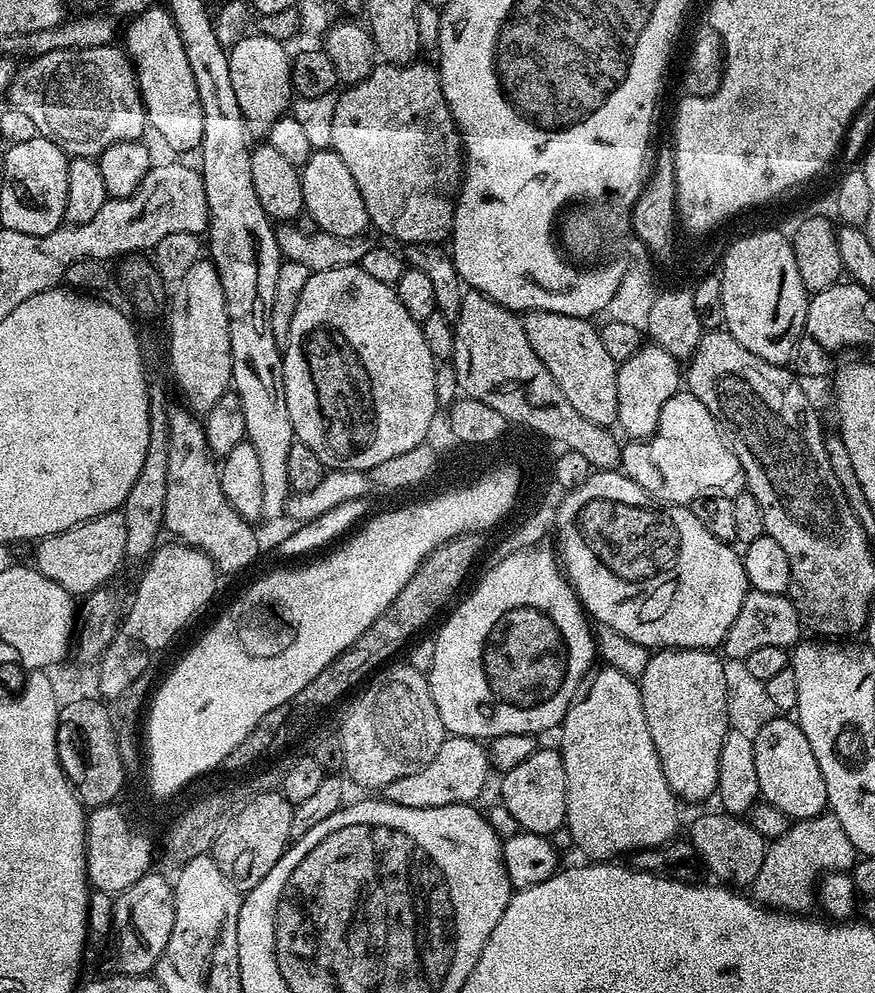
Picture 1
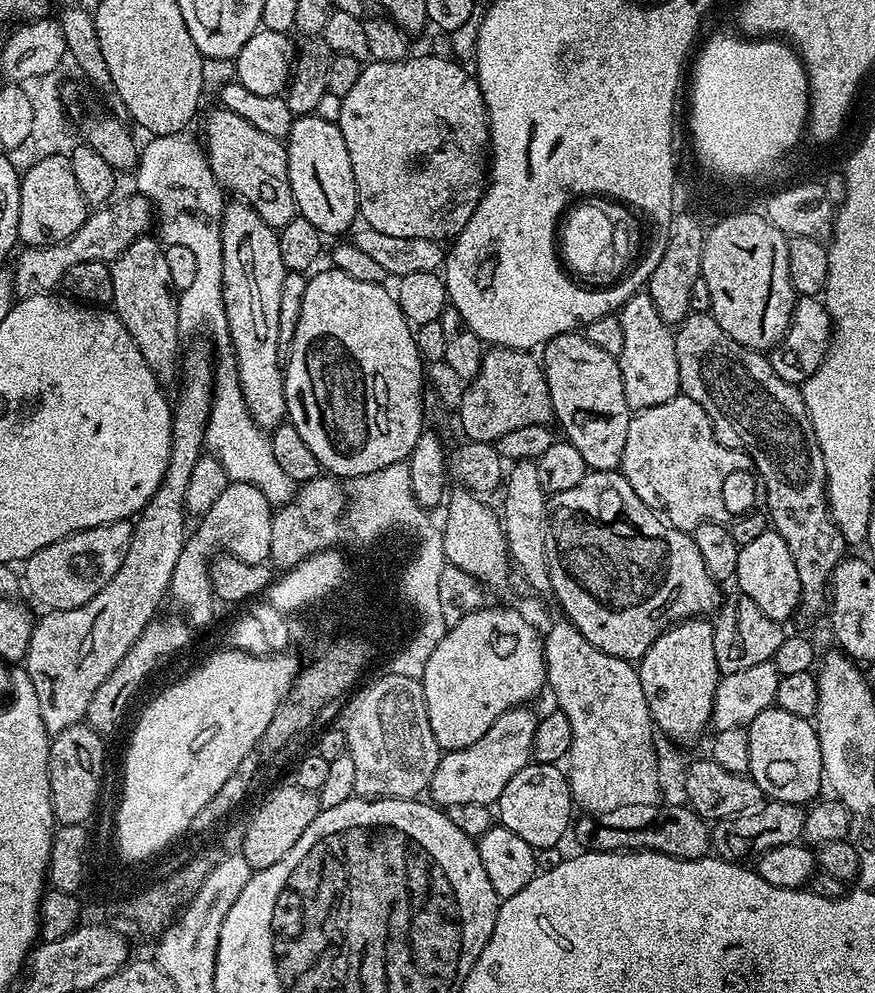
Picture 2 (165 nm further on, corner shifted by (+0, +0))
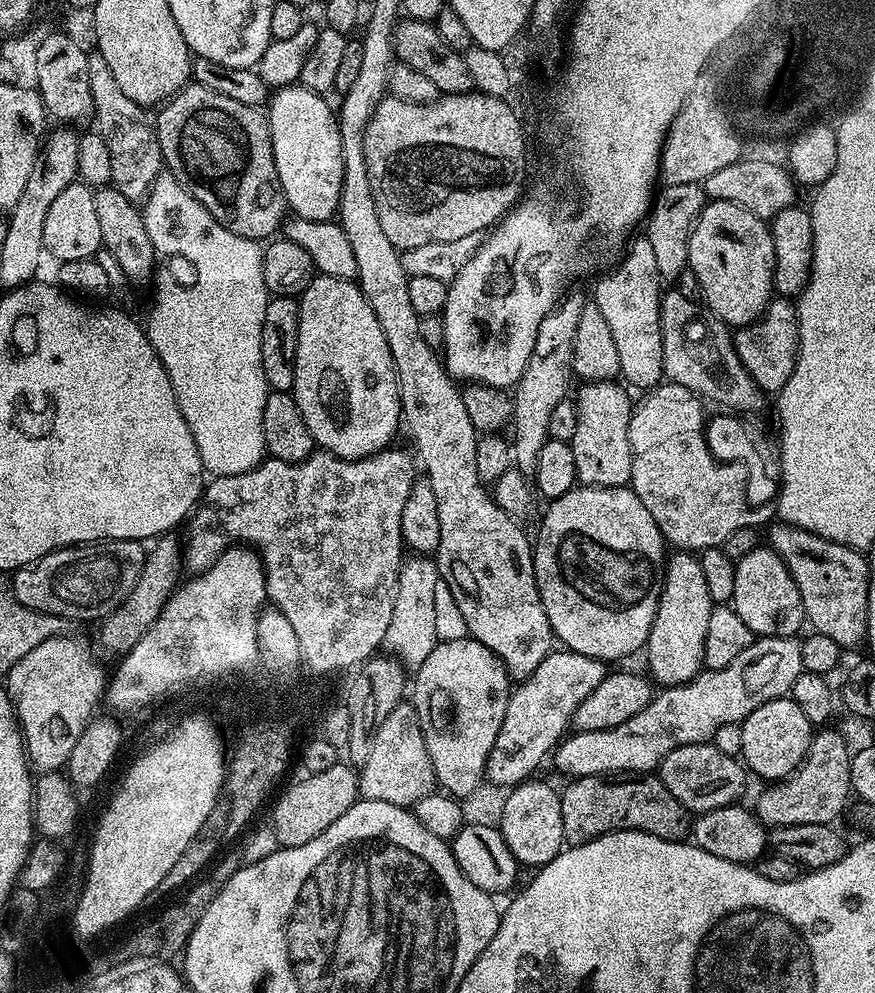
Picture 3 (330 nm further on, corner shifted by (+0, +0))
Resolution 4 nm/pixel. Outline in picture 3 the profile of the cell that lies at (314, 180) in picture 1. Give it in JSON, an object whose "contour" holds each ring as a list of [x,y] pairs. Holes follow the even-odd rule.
{"contour":[[[299,83],[290,84],[286,88],[277,88],[271,93],[270,99],[266,105],[266,115],[268,118],[268,129],[272,135],[272,153],[274,162],[278,170],[278,182],[284,191],[284,198],[287,207],[293,213],[307,220],[332,220],[337,215],[340,206],[340,195],[342,194],[342,174],[344,173],[344,163],[342,162],[342,137],[340,136],[340,126],[338,123],[337,113],[331,112],[329,107],[323,102],[321,93],[311,92],[300,87]]]}

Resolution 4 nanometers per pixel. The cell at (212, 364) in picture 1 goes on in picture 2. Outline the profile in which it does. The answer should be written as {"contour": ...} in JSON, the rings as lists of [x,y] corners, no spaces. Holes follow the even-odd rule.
{"contour":[[[204,344],[189,348],[187,345],[179,361],[180,393],[176,400],[174,396],[168,464],[154,498],[135,517],[128,553],[122,558],[122,566],[118,566],[118,574],[90,602],[66,610],[45,611],[45,616],[32,625],[28,655],[22,664],[28,669],[30,682],[34,682],[38,710],[49,734],[66,730],[66,726],[74,726],[87,717],[94,690],[110,678],[110,670],[126,658],[149,622],[157,619],[156,611],[164,596],[166,600],[169,595],[174,566],[178,566],[178,554],[182,554],[186,539],[186,485],[206,448],[204,438],[216,387],[216,364],[214,356],[212,360],[213,349],[209,348]]]}

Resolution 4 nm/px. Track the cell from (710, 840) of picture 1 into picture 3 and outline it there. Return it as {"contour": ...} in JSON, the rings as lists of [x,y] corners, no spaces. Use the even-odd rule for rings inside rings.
{"contour":[[[824,726],[813,735],[808,753],[804,756],[804,761],[800,767],[782,780],[769,783],[760,792],[760,797],[754,803],[754,811],[757,820],[769,829],[781,828],[782,826],[810,826],[811,824],[832,824],[840,815],[845,815],[849,807],[850,799],[853,795],[852,779],[850,770],[852,769],[853,753],[848,752],[848,744],[844,741],[844,736],[840,732],[835,732],[832,726]]]}

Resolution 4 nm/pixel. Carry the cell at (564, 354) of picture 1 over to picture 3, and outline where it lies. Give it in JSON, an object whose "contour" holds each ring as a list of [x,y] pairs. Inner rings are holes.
{"contour":[[[590,380],[581,383],[575,389],[574,399],[576,401],[576,425],[574,426],[574,438],[570,441],[572,449],[574,450],[574,466],[576,467],[576,478],[581,485],[590,488],[623,488],[631,481],[632,478],[632,446],[633,440],[628,436],[628,427],[630,426],[630,418],[632,417],[632,409],[634,407],[633,401],[628,401],[628,396],[619,388],[619,383],[611,380]]]}

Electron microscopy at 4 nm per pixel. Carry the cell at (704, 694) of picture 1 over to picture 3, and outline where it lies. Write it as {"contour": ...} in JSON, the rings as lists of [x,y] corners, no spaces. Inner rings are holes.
{"contour":[[[692,554],[672,555],[666,560],[666,571],[660,585],[660,602],[656,605],[654,622],[646,645],[647,671],[651,679],[660,686],[686,684],[702,671],[706,626],[714,607],[706,590],[706,577],[702,574],[699,559]]]}

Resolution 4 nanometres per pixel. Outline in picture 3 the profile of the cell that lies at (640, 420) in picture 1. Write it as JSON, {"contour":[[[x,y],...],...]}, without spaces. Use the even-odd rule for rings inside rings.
{"contour":[[[647,238],[635,240],[627,245],[628,253],[617,262],[616,268],[610,269],[597,282],[594,303],[598,310],[602,310],[606,322],[610,322],[610,334],[614,334],[614,346],[618,346],[620,376],[628,379],[634,387],[644,388],[640,390],[651,390],[665,379],[660,330],[662,278],[650,242]]]}

